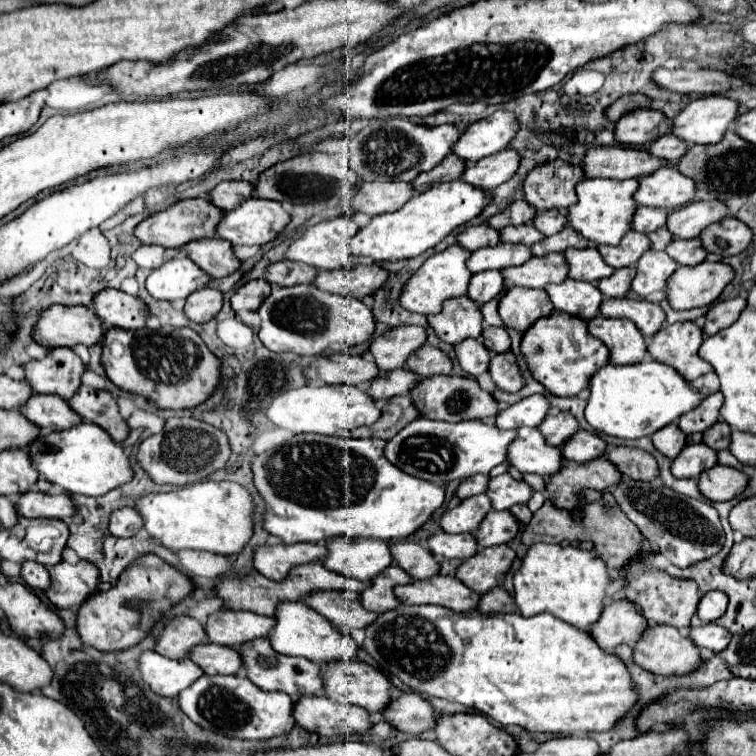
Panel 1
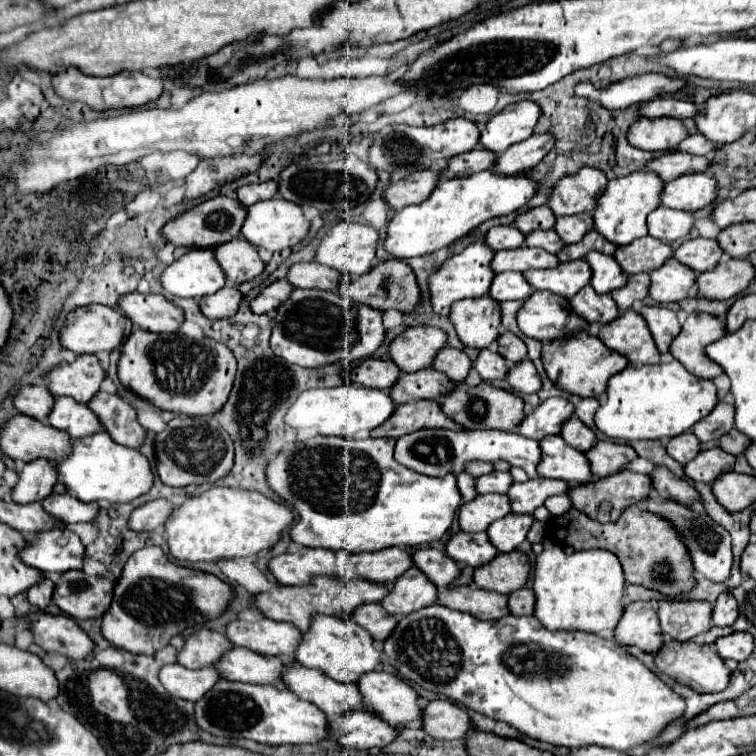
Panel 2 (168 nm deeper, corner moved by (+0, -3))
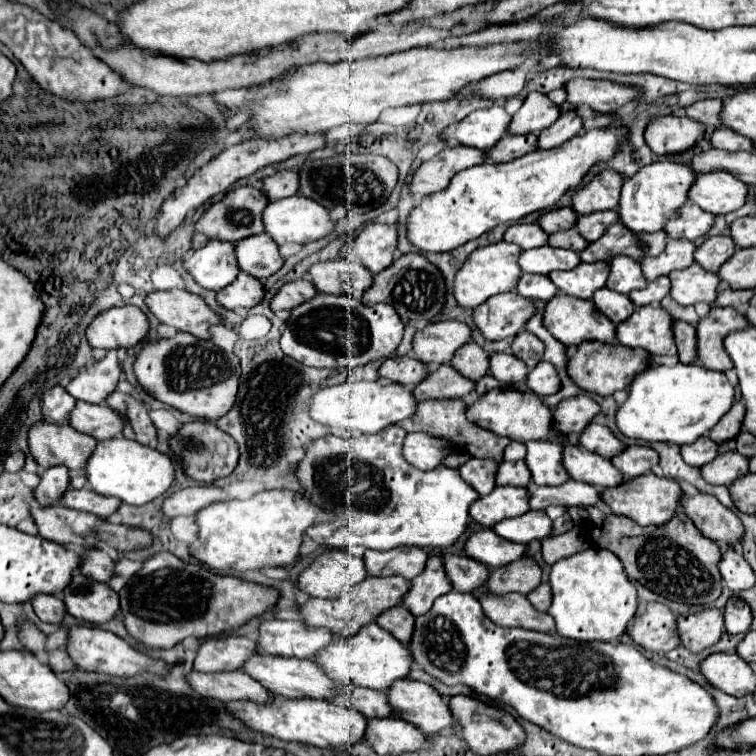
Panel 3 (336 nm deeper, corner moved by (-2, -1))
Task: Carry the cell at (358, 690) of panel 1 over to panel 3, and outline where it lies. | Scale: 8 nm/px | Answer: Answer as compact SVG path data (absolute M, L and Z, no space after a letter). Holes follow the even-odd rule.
M407 680L399 686L391 686L389 702L395 706L395 714L417 726L423 734L431 736L445 728L457 732L459 722L453 718L447 700L429 684Z

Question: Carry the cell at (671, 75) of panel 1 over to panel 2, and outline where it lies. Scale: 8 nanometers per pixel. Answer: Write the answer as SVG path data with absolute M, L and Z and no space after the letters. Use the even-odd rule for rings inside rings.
M641 74L625 78L599 92L599 102L609 108L625 108L629 104L643 104L665 92L679 92L687 86L683 78L669 78L665 74Z

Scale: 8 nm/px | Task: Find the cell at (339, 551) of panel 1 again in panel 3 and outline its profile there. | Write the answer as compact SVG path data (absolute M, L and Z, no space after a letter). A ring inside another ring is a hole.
M403 548L391 552L365 550L365 568L369 576L403 576L413 580L425 570L429 554L423 548Z

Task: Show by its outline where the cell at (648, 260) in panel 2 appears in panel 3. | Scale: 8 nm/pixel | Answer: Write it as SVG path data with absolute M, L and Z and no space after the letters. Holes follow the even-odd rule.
M669 238L669 240L667 240L667 248L665 248L665 252L663 252L659 258L645 258L645 260L641 262L641 270L643 270L643 274L645 274L647 280L655 280L655 278L659 278L659 276L667 276L667 274L673 272L673 270L689 268L691 262L695 262L695 258L693 258L695 250L697 250L697 246L695 246L693 242L687 242L687 240L673 240L673 238Z

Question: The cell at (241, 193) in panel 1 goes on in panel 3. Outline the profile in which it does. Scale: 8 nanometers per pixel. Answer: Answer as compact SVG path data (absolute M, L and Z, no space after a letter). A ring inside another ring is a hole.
M297 168L279 170L273 176L265 178L261 188L267 192L267 196L271 200L281 200L281 198L293 196L299 190L299 170Z

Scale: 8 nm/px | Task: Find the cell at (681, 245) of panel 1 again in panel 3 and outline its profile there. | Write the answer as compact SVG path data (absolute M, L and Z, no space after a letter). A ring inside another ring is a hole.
M711 236L695 252L695 262L705 270L717 272L735 254L735 242L729 236Z

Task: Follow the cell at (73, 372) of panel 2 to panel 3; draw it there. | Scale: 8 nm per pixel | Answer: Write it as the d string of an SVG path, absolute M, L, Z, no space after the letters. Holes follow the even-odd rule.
M109 350L109 354L103 360L87 366L85 372L77 374L69 382L67 392L77 400L103 404L107 396L117 388L119 378L121 378L121 364L117 352Z

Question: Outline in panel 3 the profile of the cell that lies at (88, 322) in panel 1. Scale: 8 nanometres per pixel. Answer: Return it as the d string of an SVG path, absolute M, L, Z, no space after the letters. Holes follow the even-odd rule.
M121 306L99 314L89 324L87 338L93 348L133 348L147 332L147 316L137 306Z

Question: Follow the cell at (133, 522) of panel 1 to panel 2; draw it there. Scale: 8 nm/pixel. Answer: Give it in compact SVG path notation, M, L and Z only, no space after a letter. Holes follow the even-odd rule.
M153 500L139 508L135 508L129 516L129 530L133 532L151 532L159 526L163 526L165 516L173 510L173 504L169 500Z

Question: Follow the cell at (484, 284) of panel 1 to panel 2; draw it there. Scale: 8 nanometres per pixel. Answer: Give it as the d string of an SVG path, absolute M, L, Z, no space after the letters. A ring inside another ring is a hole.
M503 272L493 278L487 294L489 298L503 302L503 300L525 300L527 296L531 296L531 292L533 288L529 288L529 284L519 272Z

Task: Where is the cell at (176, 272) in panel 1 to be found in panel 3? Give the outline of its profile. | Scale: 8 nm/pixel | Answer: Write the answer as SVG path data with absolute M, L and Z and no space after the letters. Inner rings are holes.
M209 240L203 248L193 250L183 264L197 284L209 290L225 288L241 272L235 258L235 244L221 240Z

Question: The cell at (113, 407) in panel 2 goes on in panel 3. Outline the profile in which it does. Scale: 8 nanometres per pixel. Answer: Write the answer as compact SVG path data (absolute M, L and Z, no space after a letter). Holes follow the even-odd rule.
M115 390L107 398L105 404L125 416L125 420L127 420L127 426L123 430L123 436L125 438L135 440L139 444L155 446L157 430L155 430L155 426L153 426L153 422L149 418L149 410L145 408L145 404L141 400L135 400L133 396Z

